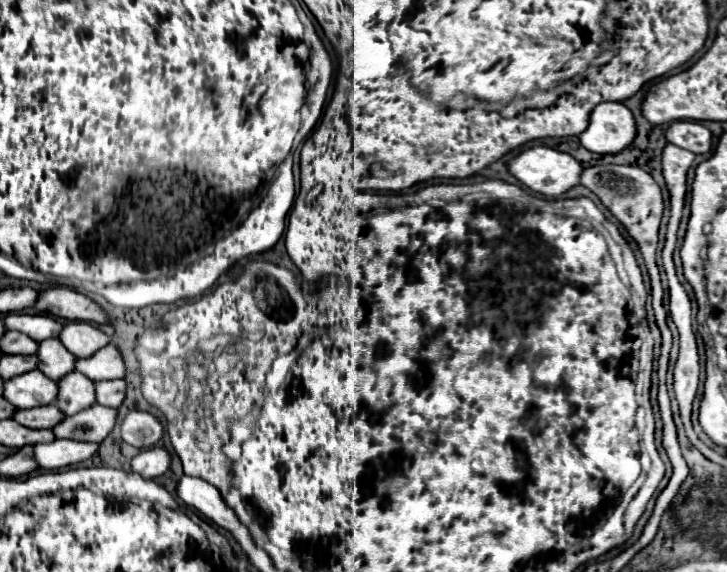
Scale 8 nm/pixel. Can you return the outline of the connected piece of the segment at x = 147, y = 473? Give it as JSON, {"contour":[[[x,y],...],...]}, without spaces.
{"contour":[[[154,446],[150,450],[142,450],[132,460],[132,472],[138,472],[144,478],[158,478],[170,468],[170,454],[168,450]]]}

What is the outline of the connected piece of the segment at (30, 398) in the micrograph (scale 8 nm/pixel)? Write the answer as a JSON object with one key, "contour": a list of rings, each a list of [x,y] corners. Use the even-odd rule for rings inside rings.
{"contour":[[[40,370],[20,374],[16,378],[6,380],[4,398],[12,402],[16,408],[36,408],[48,406],[56,400],[58,384],[46,378]]]}

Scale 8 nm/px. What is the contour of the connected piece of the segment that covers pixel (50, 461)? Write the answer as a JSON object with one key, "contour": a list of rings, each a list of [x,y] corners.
{"contour":[[[56,440],[50,444],[36,444],[34,454],[40,468],[58,470],[78,462],[88,460],[98,450],[94,442],[76,442],[76,440]]]}

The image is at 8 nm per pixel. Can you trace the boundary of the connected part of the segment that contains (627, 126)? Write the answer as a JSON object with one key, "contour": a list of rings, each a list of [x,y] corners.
{"contour":[[[604,102],[592,112],[592,122],[580,136],[580,142],[596,154],[620,154],[632,146],[634,138],[634,114],[624,104]]]}

